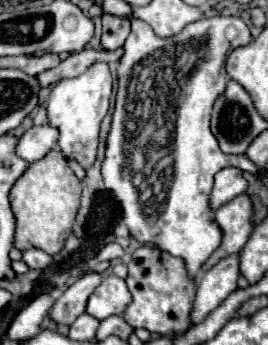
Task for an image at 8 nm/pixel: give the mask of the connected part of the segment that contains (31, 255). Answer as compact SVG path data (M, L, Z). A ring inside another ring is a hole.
M30 248L26 252L22 252L22 260L30 266L30 268L46 268L50 262L52 262L52 256L46 254L44 250L36 250L36 248Z

